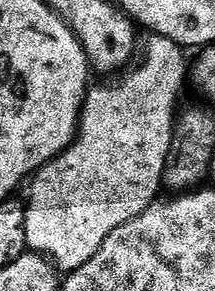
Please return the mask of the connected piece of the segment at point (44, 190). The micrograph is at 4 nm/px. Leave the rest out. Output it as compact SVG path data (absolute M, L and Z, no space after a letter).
M149 37L148 47L144 50L144 63L141 66L133 65L127 72L121 73L115 80L108 80L105 86L93 85L84 96L84 107L80 109L80 125L76 132L76 138L71 142L62 153L52 162L47 162L42 169L37 170L30 179L30 185L27 187L28 198L26 197L26 240L28 241L28 250L43 254L57 271L71 272L82 268L86 260L90 260L106 244L106 236L114 232L114 228L122 228L130 220L142 216L146 208L150 208L152 202L161 197L164 184L164 173L168 167L168 157L172 152L172 139L176 129L176 119L178 109L176 110L176 101L180 98L180 93L184 90L184 81L190 78L190 62L184 59L186 54L185 47L179 46L174 40L165 38Z

